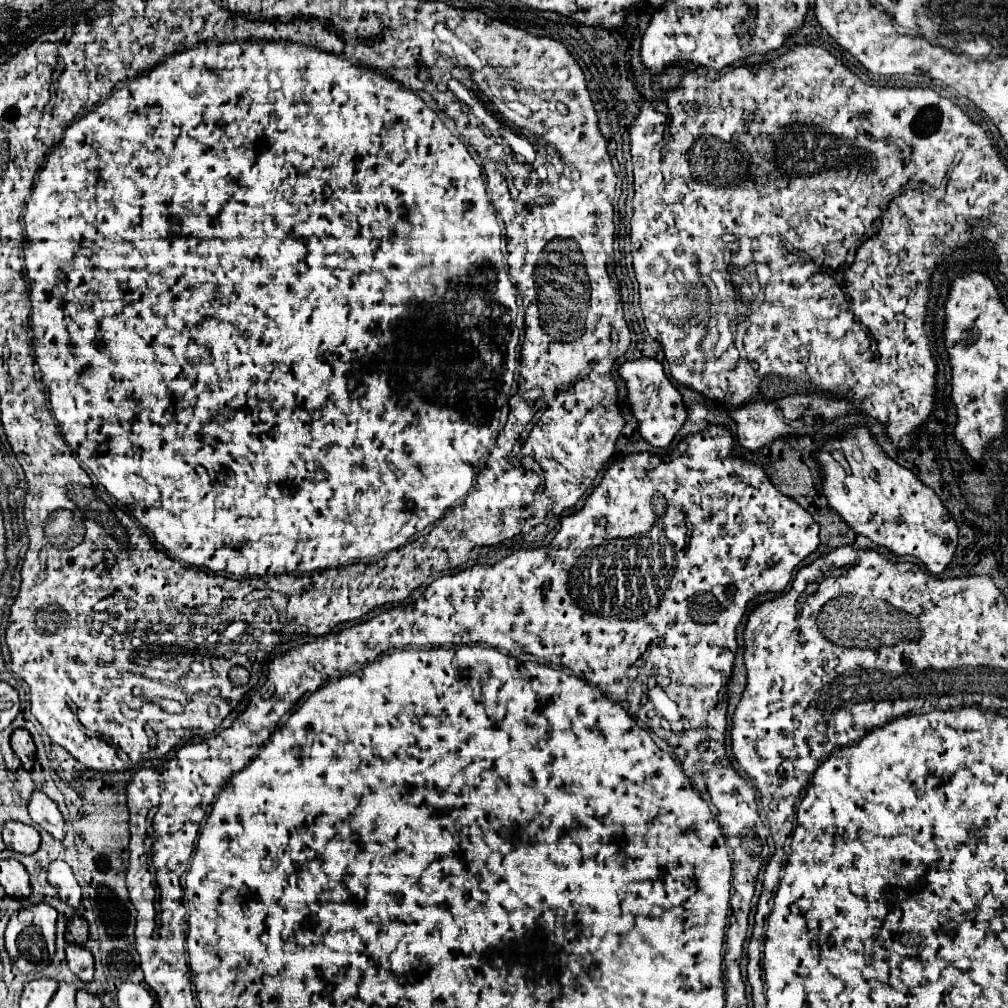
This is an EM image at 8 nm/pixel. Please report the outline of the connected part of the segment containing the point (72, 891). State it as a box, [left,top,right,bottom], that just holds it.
[48,860,82,908]

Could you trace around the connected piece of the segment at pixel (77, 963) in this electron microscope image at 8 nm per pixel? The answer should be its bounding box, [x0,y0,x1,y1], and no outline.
[66,946,94,982]

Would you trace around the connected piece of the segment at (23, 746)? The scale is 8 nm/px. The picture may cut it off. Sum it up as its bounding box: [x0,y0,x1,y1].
[10,730,36,770]

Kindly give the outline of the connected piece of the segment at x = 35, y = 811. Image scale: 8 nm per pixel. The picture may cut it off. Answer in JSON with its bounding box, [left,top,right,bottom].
[28,792,64,840]

